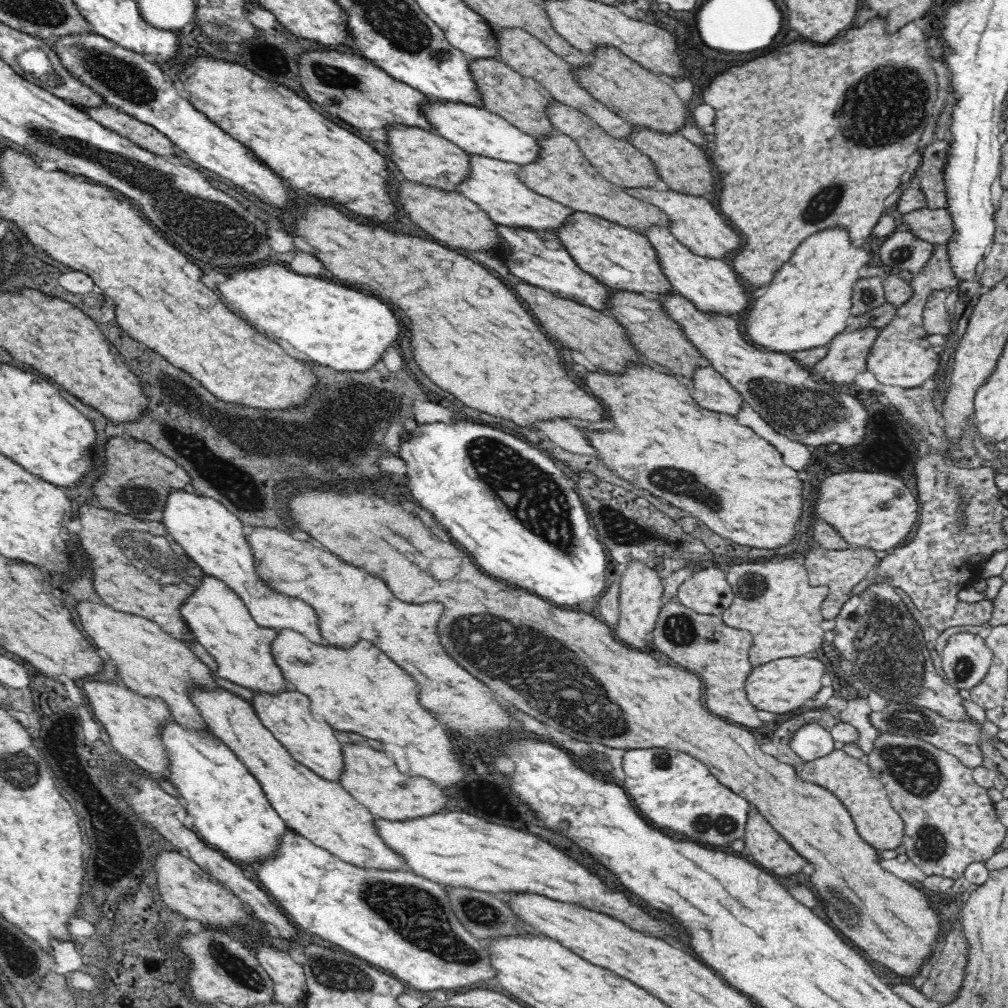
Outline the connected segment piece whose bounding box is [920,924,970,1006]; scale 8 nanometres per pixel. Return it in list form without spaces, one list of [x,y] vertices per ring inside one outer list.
[[[956,926],[946,936],[946,944],[934,962],[934,970],[925,974],[924,983],[920,992],[928,1001],[934,1001],[944,1006],[950,1004],[956,998],[956,992],[962,986],[964,978],[964,966],[966,966],[966,954],[969,943],[963,935],[963,927]]]

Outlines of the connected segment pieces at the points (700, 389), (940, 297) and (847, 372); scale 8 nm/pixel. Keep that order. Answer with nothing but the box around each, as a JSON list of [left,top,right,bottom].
[[688,366,745,417],[923,290,951,336],[811,329,882,384]]

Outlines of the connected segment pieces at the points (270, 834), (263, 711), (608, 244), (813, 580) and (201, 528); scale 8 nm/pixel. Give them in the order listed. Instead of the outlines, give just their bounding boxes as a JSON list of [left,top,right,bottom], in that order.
[[161,720,292,866],[253,690,344,782],[554,211,674,293],[804,546,879,620],[161,490,326,644]]

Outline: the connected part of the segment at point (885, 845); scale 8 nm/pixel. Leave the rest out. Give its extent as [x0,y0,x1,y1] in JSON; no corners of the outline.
[798,749,904,850]

